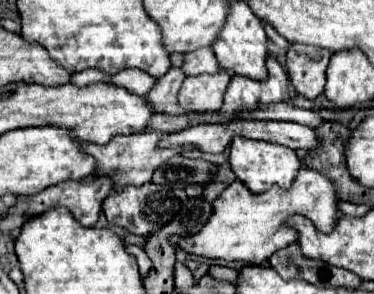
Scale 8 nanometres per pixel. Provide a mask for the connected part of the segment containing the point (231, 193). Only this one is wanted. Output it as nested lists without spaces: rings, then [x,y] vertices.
[[[305,167],[297,173],[291,189],[271,187],[269,191],[255,195],[241,181],[233,181],[213,201],[213,215],[203,225],[203,229],[191,237],[173,235],[171,243],[175,243],[179,249],[187,251],[189,255],[197,255],[197,257],[245,261],[251,265],[263,265],[265,261],[269,261],[269,257],[275,251],[297,241],[297,237],[295,237],[297,233],[283,225],[287,221],[287,217],[305,215],[307,219],[313,221],[313,225],[319,231],[329,233],[333,229],[335,221],[341,217],[337,203],[339,203],[339,197],[335,193],[335,185],[321,173],[305,169]]]

